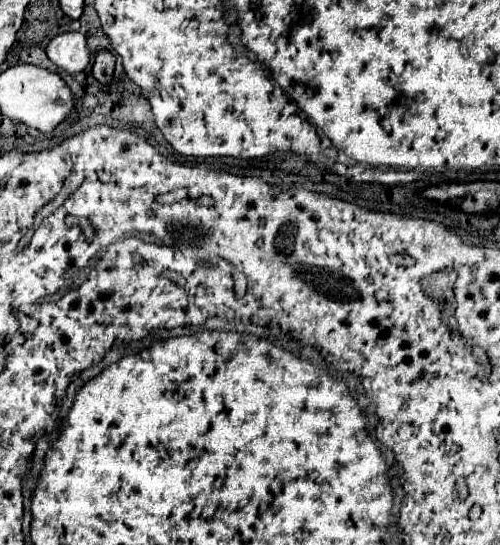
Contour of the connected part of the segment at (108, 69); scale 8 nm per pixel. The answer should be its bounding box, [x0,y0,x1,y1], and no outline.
[92,50,114,82]

